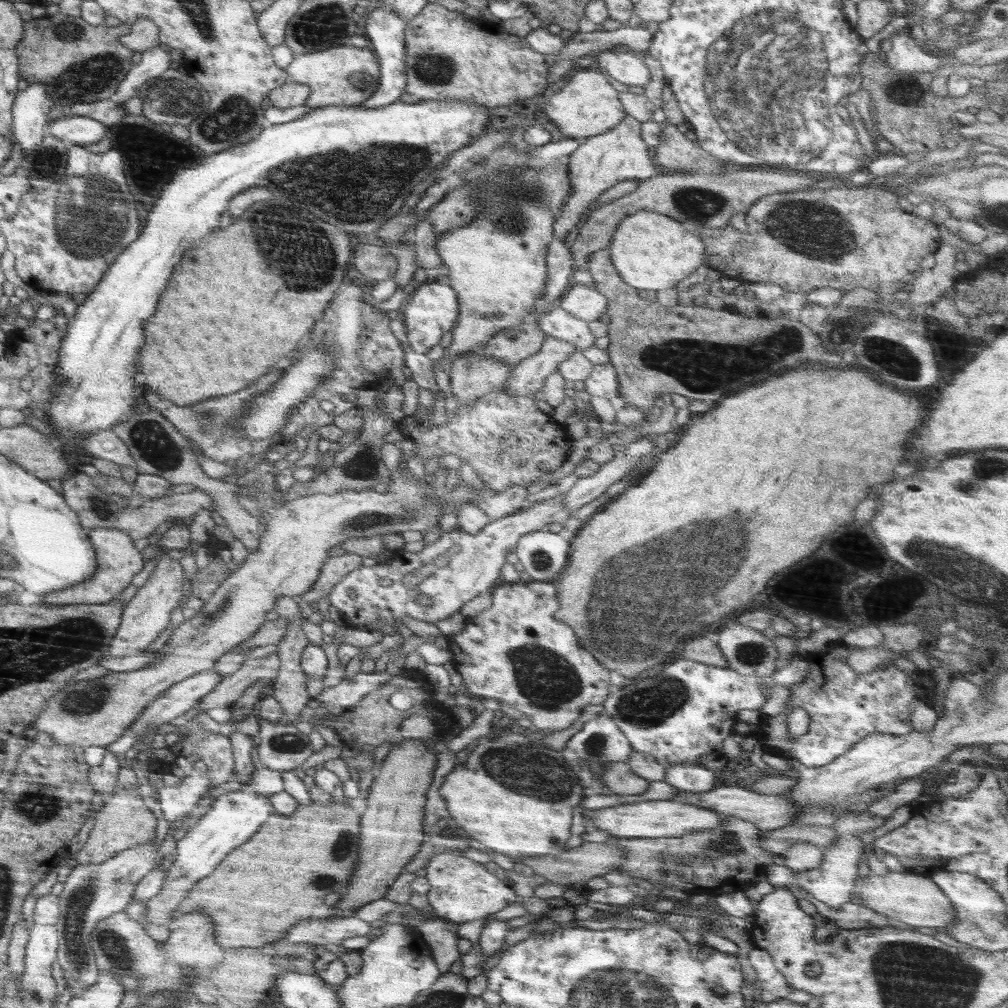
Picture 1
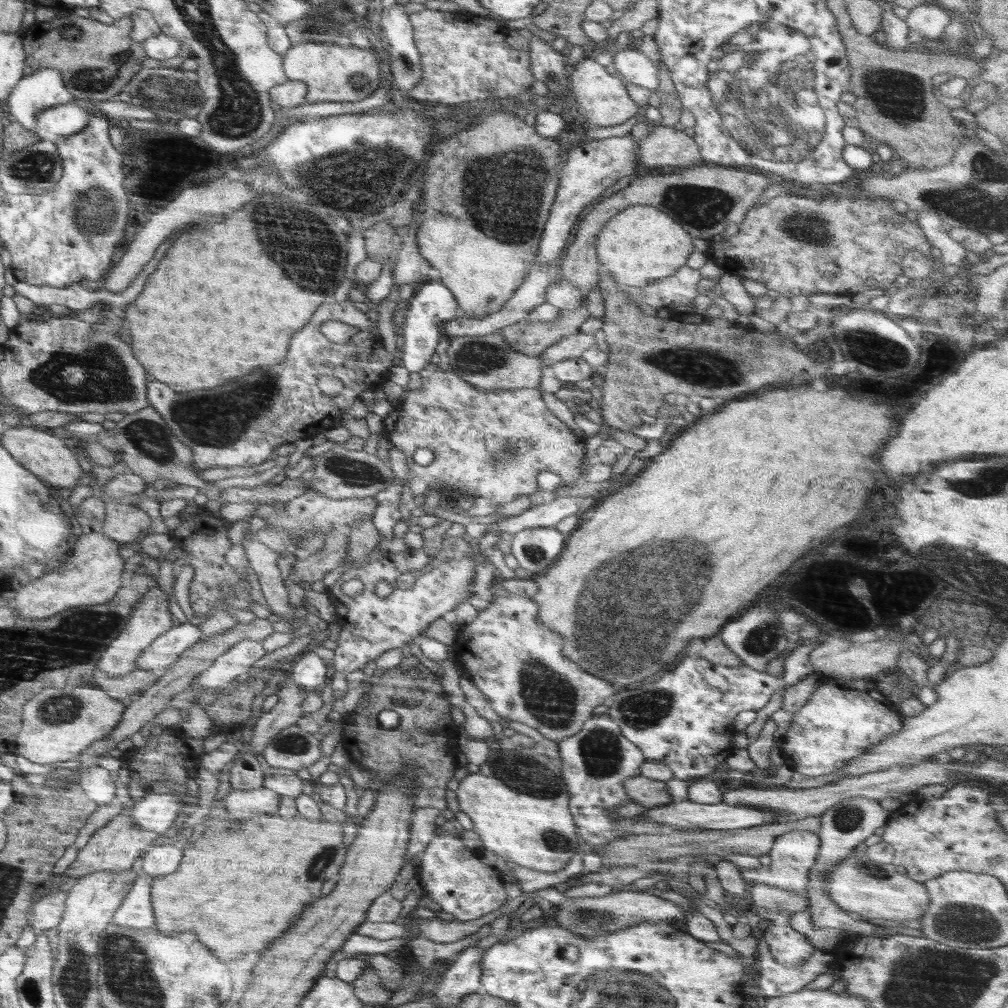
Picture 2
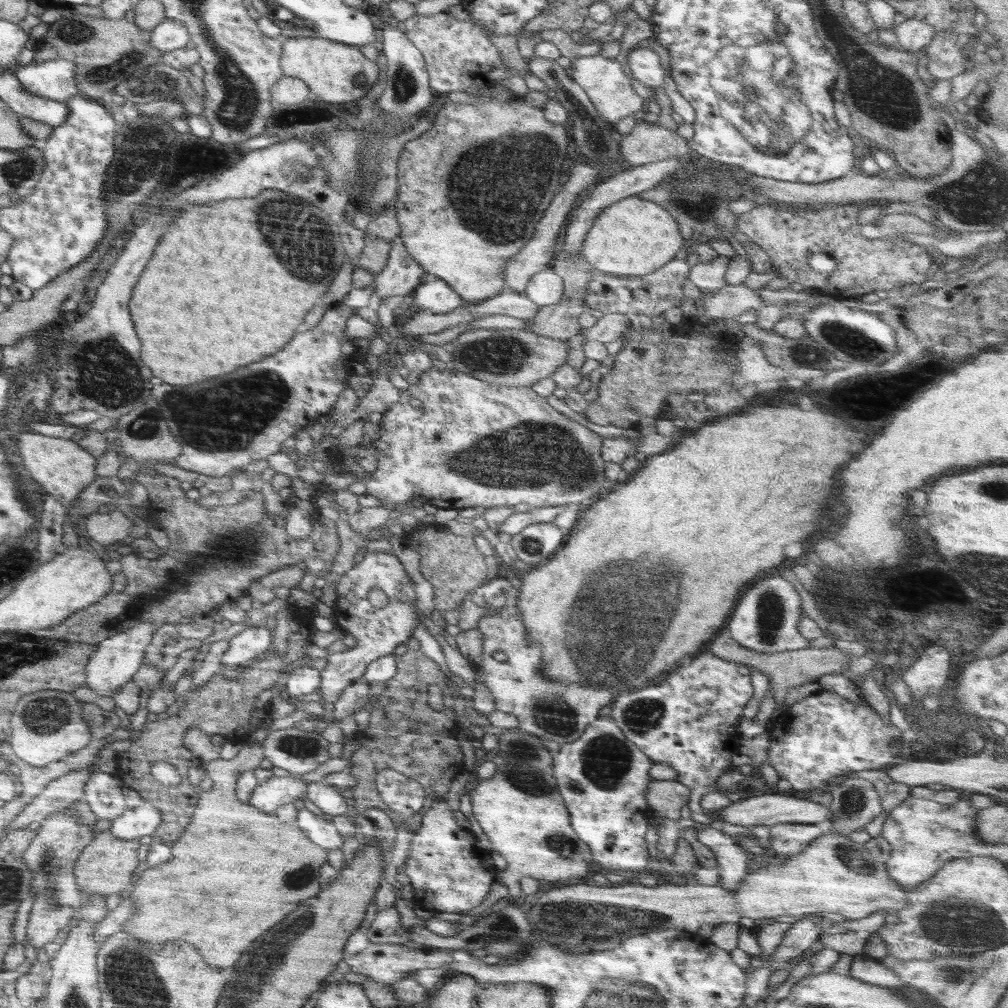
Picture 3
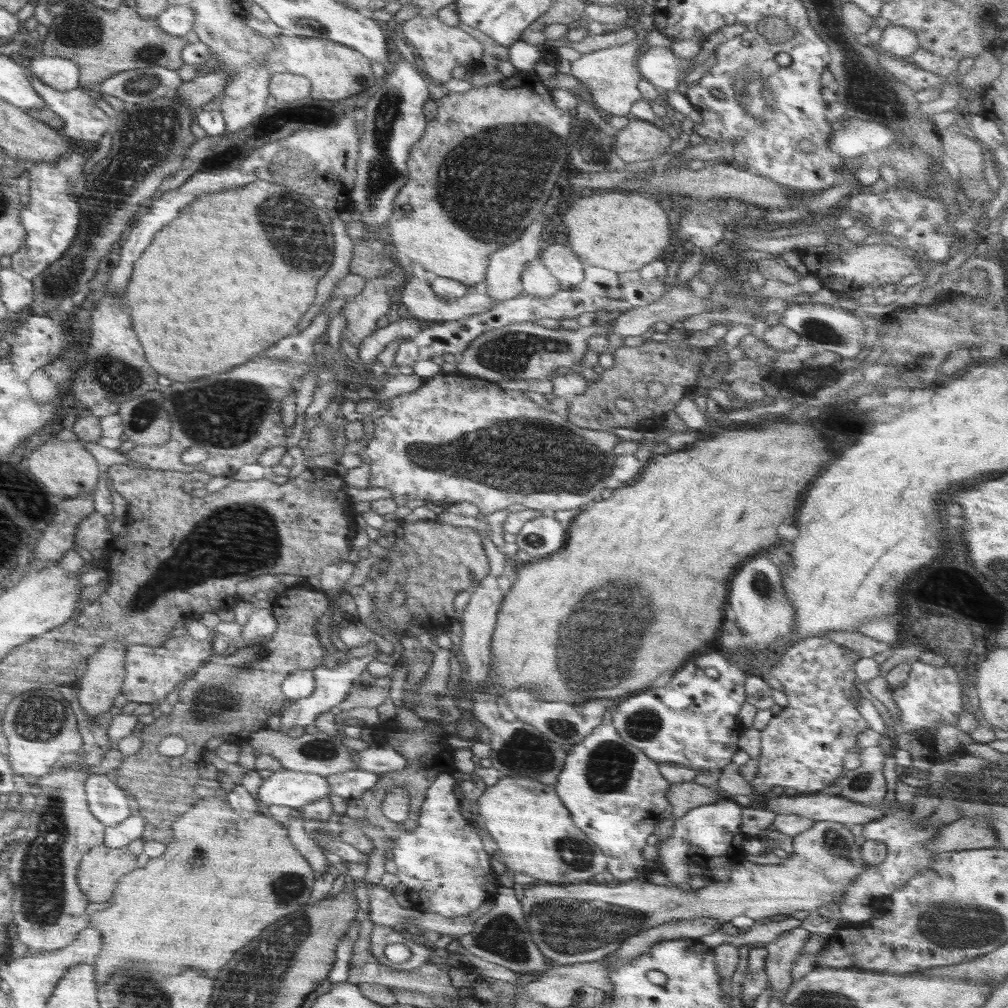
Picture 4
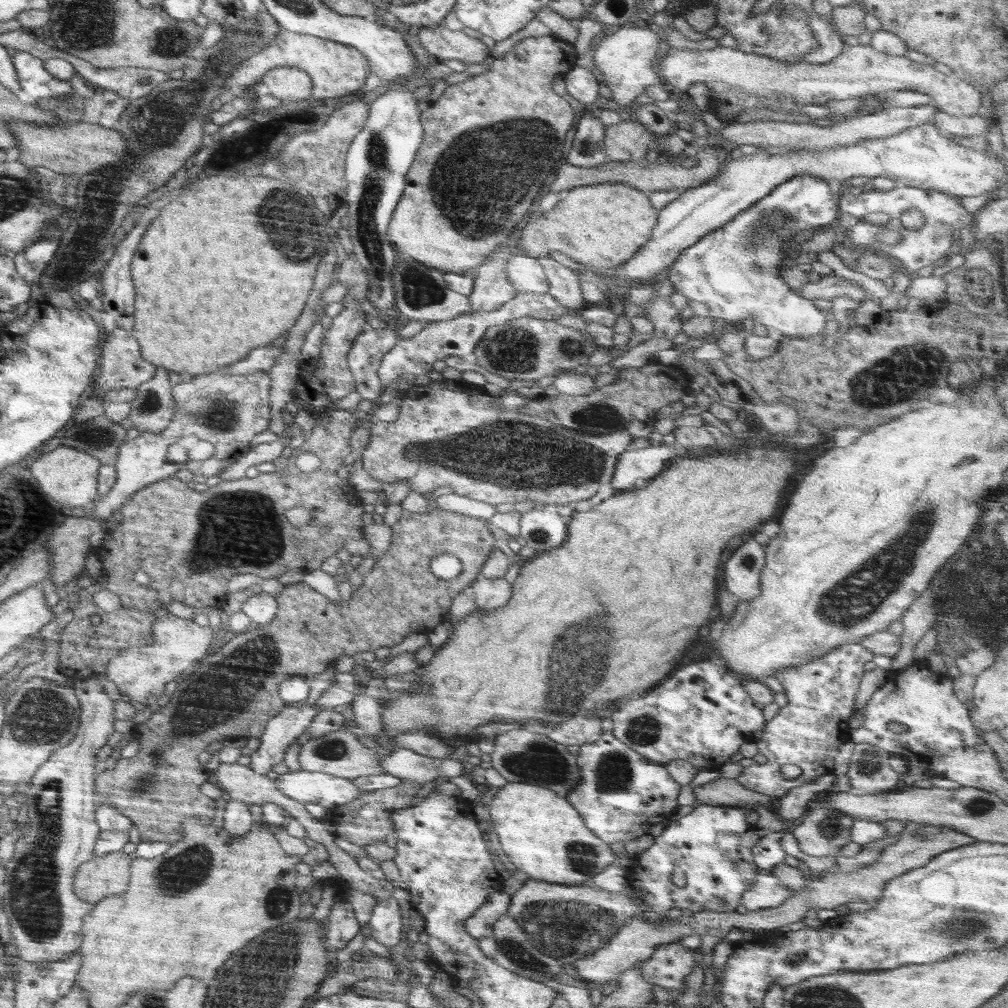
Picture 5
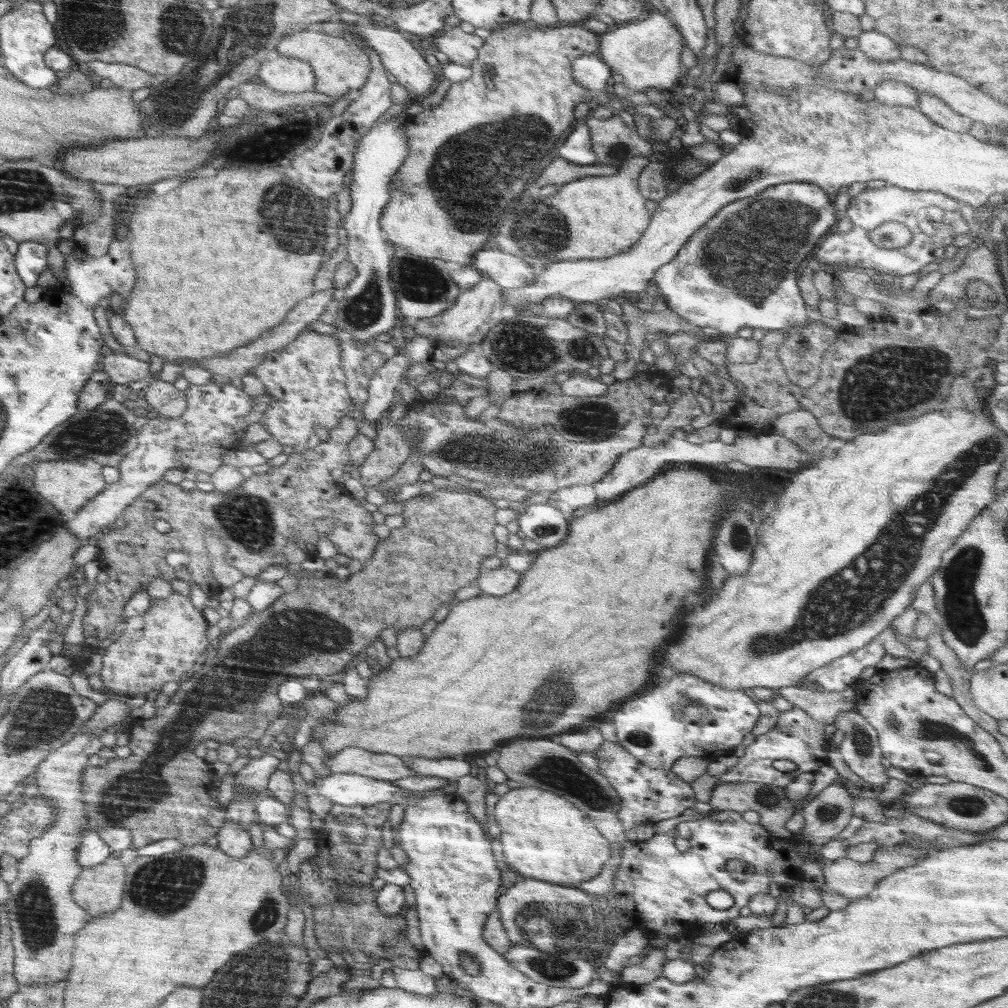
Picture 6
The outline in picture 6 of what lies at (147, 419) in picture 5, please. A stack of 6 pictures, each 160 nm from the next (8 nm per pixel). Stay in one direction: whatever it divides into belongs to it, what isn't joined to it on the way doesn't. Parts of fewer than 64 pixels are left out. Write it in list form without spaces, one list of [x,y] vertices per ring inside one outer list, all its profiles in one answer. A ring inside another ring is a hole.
[[[154,379],[151,382],[150,390],[143,394],[146,400],[151,402],[158,415],[161,417],[180,417],[187,408],[187,398],[182,391],[174,390],[172,383],[166,383]]]

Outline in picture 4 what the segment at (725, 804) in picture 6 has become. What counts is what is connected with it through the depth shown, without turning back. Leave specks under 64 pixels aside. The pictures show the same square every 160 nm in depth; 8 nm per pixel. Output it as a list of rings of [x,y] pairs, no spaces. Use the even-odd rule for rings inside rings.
[[[694,780],[670,783],[666,795],[669,802],[668,809],[672,811],[673,820],[682,818],[693,808],[712,804],[728,797],[723,790],[714,790],[709,786],[702,786]]]

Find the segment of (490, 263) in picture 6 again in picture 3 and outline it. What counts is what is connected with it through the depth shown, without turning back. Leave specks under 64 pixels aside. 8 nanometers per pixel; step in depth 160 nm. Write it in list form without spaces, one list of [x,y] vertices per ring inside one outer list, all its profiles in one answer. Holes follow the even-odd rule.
[[[552,266],[535,274],[528,281],[524,294],[539,307],[547,309],[558,304],[564,296],[563,278],[555,273]]]

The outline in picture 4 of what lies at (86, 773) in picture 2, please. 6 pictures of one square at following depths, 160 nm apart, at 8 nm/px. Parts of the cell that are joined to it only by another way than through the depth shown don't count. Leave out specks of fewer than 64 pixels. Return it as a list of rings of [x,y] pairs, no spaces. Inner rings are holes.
[[[90,774],[86,782],[86,793],[91,813],[107,827],[114,826],[131,815],[125,791],[115,780],[108,779],[107,775]]]

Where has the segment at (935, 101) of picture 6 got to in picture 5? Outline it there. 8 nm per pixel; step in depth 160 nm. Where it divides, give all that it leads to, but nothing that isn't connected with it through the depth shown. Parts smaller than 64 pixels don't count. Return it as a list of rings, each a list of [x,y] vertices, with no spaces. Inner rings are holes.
[[[937,107],[937,113],[932,120],[934,126],[940,128],[942,135],[960,134],[960,136],[982,136],[987,134],[991,126],[981,115],[970,117],[950,116]],[[936,122],[936,124],[934,124]]]

